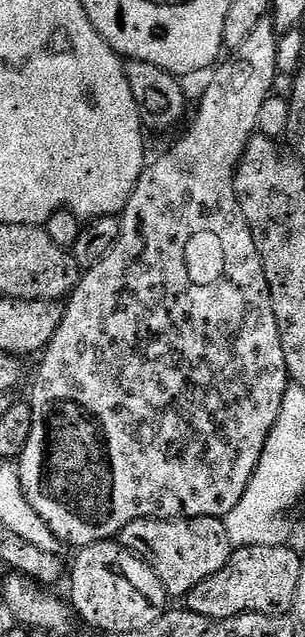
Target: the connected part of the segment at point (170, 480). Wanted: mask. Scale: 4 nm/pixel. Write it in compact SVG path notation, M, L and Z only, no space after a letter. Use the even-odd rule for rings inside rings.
M271 18L257 22L253 34L249 34L246 42L234 49L228 55L231 57L227 61L224 59L210 73L211 81L199 100L199 109L195 112L191 129L164 156L157 157L152 164L150 161L144 167L127 207L121 213L122 228L119 237L106 256L80 275L79 283L70 296L66 297L61 326L57 326L57 334L53 334L41 353L43 361L35 372L35 385L31 388L29 399L31 429L23 453L17 457L17 467L29 506L33 506L33 510L41 514L45 526L57 534L60 545L72 544L72 549L78 550L96 544L99 540L118 537L120 530L129 526L129 522L138 520L192 520L198 516L224 518L241 501L261 462L266 440L281 414L289 377L277 318L273 314L269 282L265 278L261 254L257 254L257 242L253 242L245 214L241 214L233 181L235 169L245 154L247 143L258 133L257 118L261 115L261 106L265 106L265 102L273 95L274 88L271 87L279 76L279 39L280 33L276 31Z

